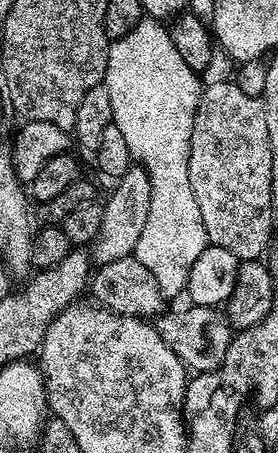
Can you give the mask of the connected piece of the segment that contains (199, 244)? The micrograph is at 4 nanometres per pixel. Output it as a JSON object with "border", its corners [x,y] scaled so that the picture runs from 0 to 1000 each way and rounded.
{"border":[[[511,38],[507,49],[457,71],[457,79],[417,86],[392,104],[371,185],[385,194],[385,212],[399,212],[406,276],[442,291],[468,351],[489,364],[514,366],[543,397],[543,468],[529,468],[529,497],[514,503],[514,521],[500,521],[500,539],[486,539],[478,561],[500,583],[514,583],[543,609],[558,609],[565,631],[594,653],[647,651],[662,642],[687,583],[701,583],[701,574],[716,574],[716,556],[755,541],[676,389],[691,276],[701,274],[705,234],[730,196],[730,181],[709,172],[719,172],[712,157],[673,150],[658,124],[629,115],[604,64],[568,42]]]}

